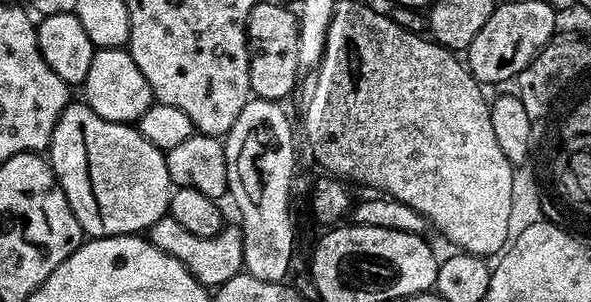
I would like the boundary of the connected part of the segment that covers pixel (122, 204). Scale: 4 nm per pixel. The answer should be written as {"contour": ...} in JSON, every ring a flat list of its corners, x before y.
{"contour":[[71,101,66,104,65,109,60,113,60,117,56,121,56,129,52,129,48,158,50,160,50,167,54,170,54,175,58,178,58,183,62,187,64,197,68,197,68,205,72,209,76,221,81,225,83,232,87,236,96,239,107,239,113,235,137,235,139,233,146,233,149,232,152,225,156,225,156,221,160,221,170,210,170,195,173,193,175,185,170,180,164,152,156,145,152,145,152,141,144,138,138,131,137,126,128,123,104,121,93,109,87,107,85,102,78,101,77,103,77,101]]}

